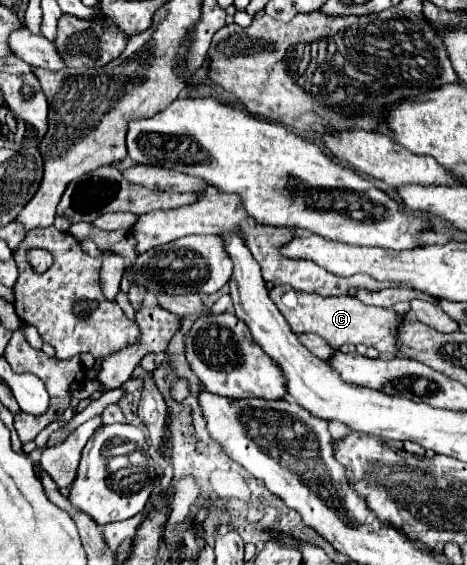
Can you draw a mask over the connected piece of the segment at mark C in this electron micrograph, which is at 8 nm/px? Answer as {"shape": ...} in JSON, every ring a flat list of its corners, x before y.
{"shape":[[274,289,272,295,276,299,276,305,278,305,280,313,286,317,286,321,290,323,290,327,292,327,292,331,296,335,300,335,300,333,316,333,316,335,324,337,334,349,340,349,344,343,352,343,352,345,364,343,364,345,374,347,382,355,384,353,390,353,394,357,400,355,396,337,398,337,398,327,400,327,400,321,404,319,404,315,398,315,398,313,394,313,392,309,386,309,386,307,364,305,362,301,358,301,356,297,350,297,350,295,322,297,322,295,304,293,304,291,296,291,296,297,298,297,296,307,286,307,280,301,282,293,284,293,284,289,282,291]]}

